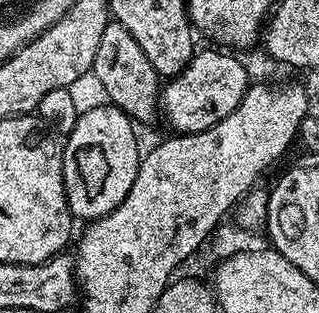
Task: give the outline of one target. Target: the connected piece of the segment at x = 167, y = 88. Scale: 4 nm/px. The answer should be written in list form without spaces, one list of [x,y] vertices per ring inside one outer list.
[[[196,50],[181,74],[170,76],[162,84],[161,111],[164,116],[167,114],[176,132],[204,131],[217,125],[217,121],[229,117],[229,113],[237,109],[241,97],[245,97],[249,86],[246,65],[226,50],[211,50],[215,51]]]

